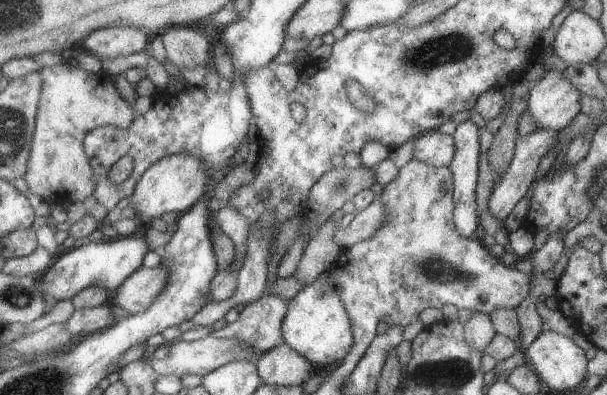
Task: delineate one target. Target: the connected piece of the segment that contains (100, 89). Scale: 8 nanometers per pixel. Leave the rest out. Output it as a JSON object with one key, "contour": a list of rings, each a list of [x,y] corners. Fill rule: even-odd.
{"contour":[[[67,61],[43,67],[41,77],[41,97],[23,179],[32,194],[50,205],[84,202],[97,188],[97,178],[83,143],[86,133],[104,125],[127,129],[132,126],[136,112],[118,93],[108,72],[91,73]]]}

